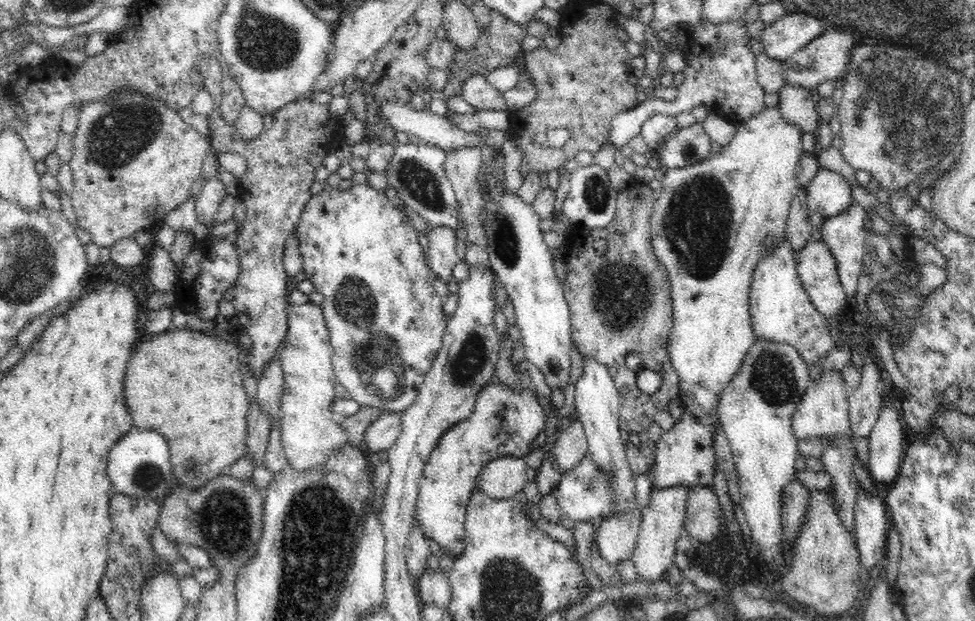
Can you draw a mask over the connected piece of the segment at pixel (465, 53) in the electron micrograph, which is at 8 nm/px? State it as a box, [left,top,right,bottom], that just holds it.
[440,10,527,100]

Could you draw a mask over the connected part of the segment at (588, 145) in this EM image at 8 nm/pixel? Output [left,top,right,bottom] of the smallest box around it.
[508,4,638,179]

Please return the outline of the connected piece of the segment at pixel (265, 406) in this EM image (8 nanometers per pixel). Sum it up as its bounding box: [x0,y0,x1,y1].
[257,342,284,420]

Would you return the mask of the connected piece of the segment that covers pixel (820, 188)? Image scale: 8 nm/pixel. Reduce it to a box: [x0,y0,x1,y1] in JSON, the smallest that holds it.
[806,168,856,219]

